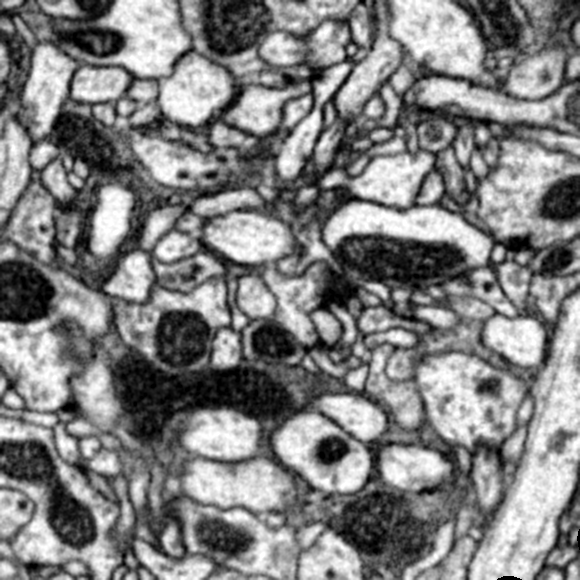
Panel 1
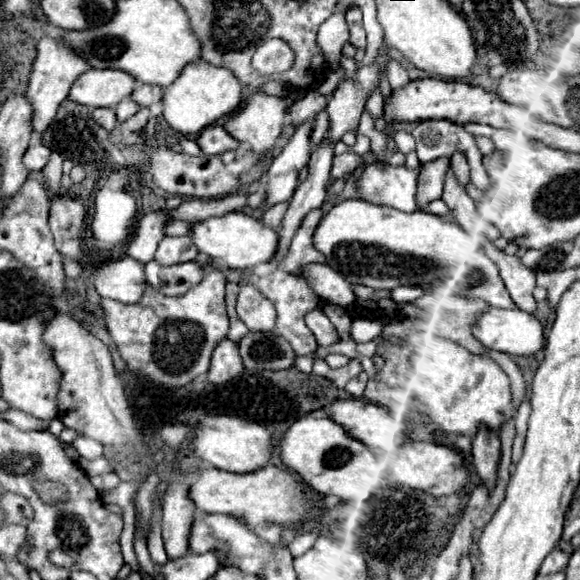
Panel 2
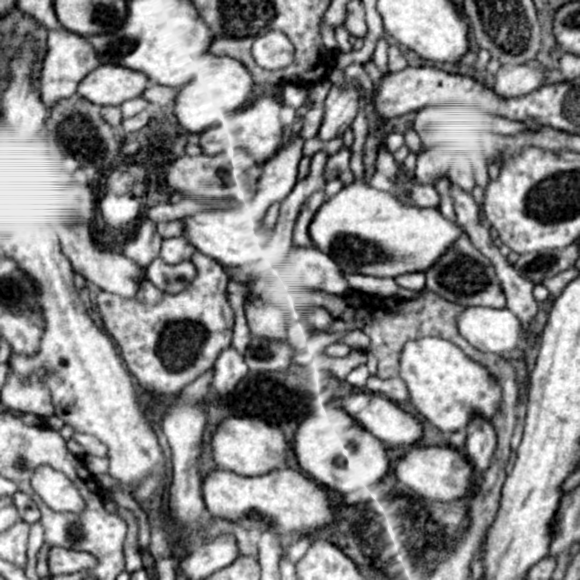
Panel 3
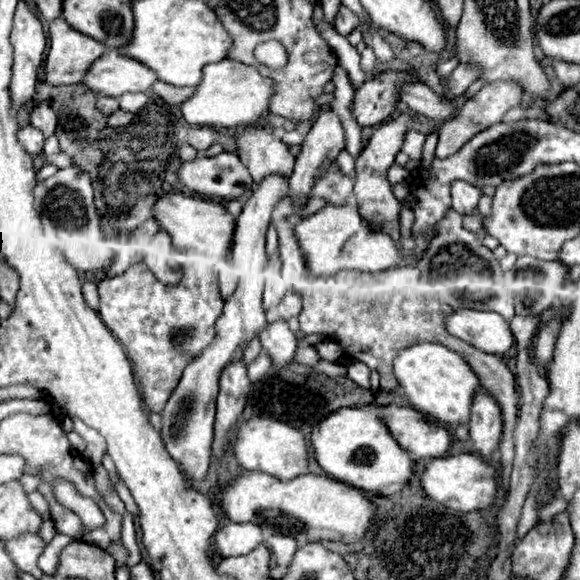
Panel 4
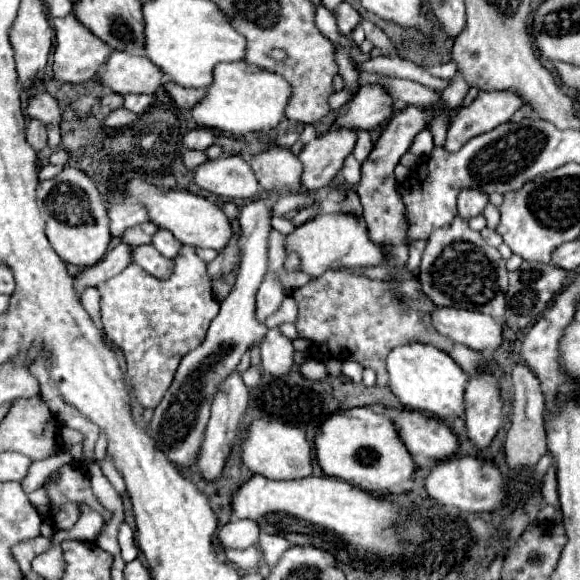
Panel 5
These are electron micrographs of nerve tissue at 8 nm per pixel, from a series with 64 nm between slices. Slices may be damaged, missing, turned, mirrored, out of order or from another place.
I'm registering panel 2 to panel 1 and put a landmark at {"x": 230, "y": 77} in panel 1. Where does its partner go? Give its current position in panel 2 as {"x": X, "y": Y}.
{"x": 228, "y": 82}

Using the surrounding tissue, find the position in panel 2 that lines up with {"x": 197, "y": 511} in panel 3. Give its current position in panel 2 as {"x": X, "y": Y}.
{"x": 193, "y": 512}

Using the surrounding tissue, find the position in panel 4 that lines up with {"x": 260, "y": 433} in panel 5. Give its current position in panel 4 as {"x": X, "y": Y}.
{"x": 265, "y": 433}

